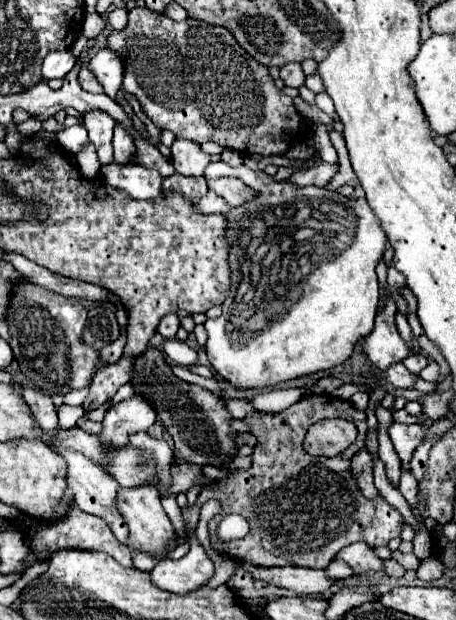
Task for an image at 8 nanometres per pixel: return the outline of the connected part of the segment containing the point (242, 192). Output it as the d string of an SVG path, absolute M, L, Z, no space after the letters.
M224 176L224 178L208 178L208 190L222 196L230 206L242 204L246 198L254 196L254 190L250 190L242 180Z

